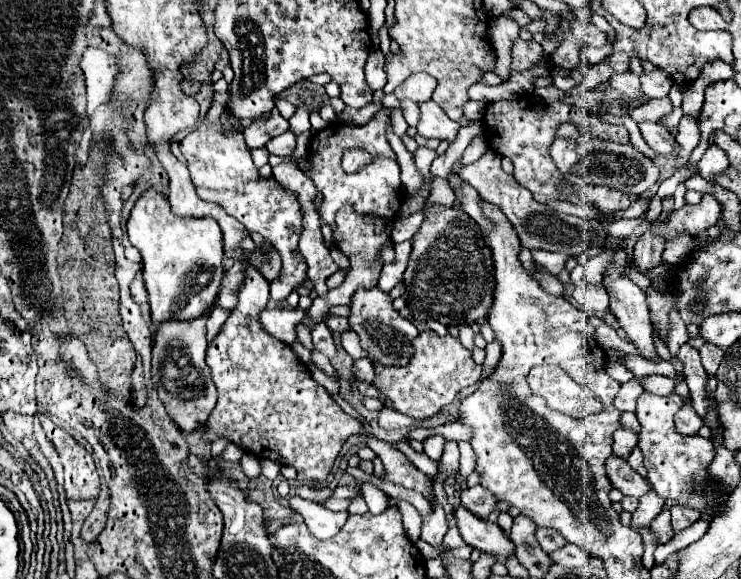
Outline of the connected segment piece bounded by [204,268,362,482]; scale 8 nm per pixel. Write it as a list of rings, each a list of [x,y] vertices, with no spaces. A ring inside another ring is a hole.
[[[254,268],[246,270],[246,282],[240,288],[238,294],[238,306],[232,310],[226,324],[220,328],[218,336],[210,342],[206,352],[206,362],[212,370],[212,380],[218,388],[218,404],[212,410],[206,428],[204,428],[204,440],[228,440],[236,446],[240,446],[246,454],[256,456],[258,460],[272,460],[278,464],[294,466],[298,472],[298,480],[326,480],[330,474],[334,460],[340,452],[340,444],[356,432],[362,430],[362,424],[350,416],[346,416],[340,406],[328,396],[328,392],[312,378],[310,370],[306,370],[306,364],[296,358],[292,348],[276,338],[272,338],[260,324],[260,312],[266,308],[270,290],[268,282],[262,278],[262,274]],[[312,452],[318,454],[318,462],[312,460]]]

